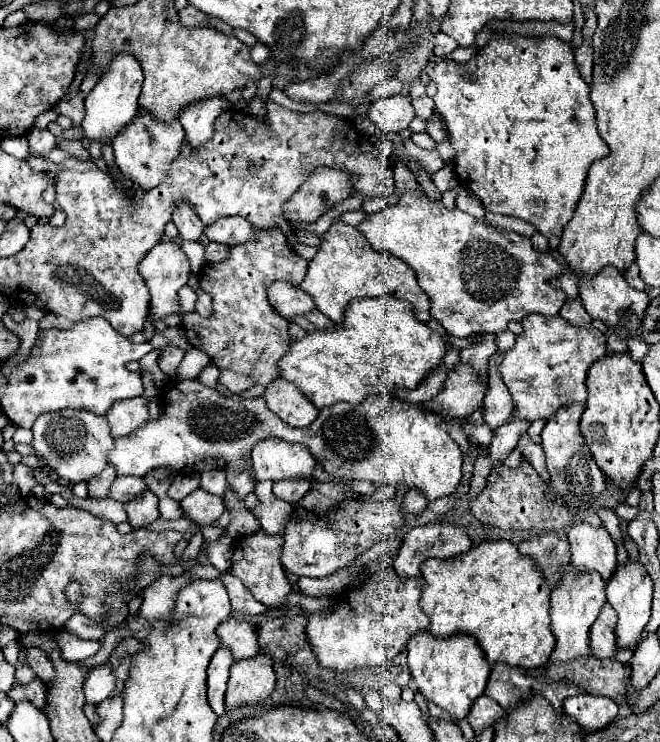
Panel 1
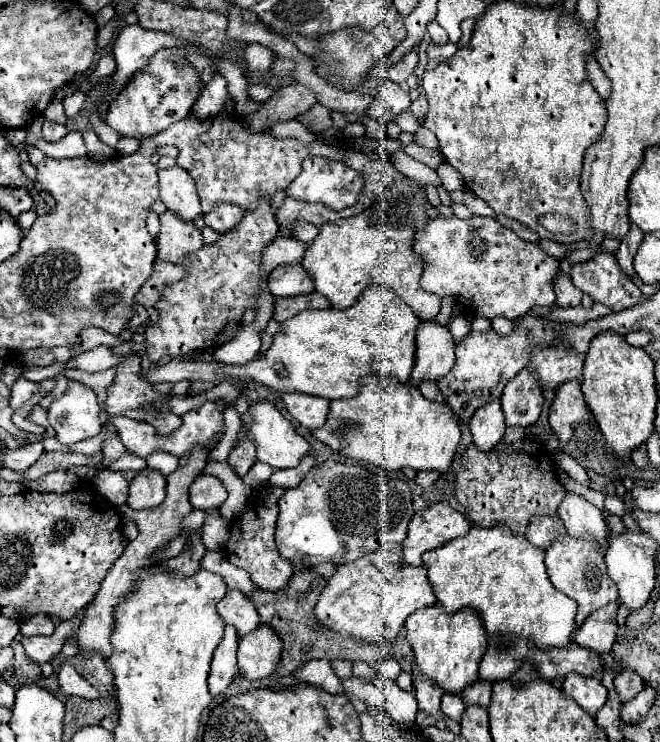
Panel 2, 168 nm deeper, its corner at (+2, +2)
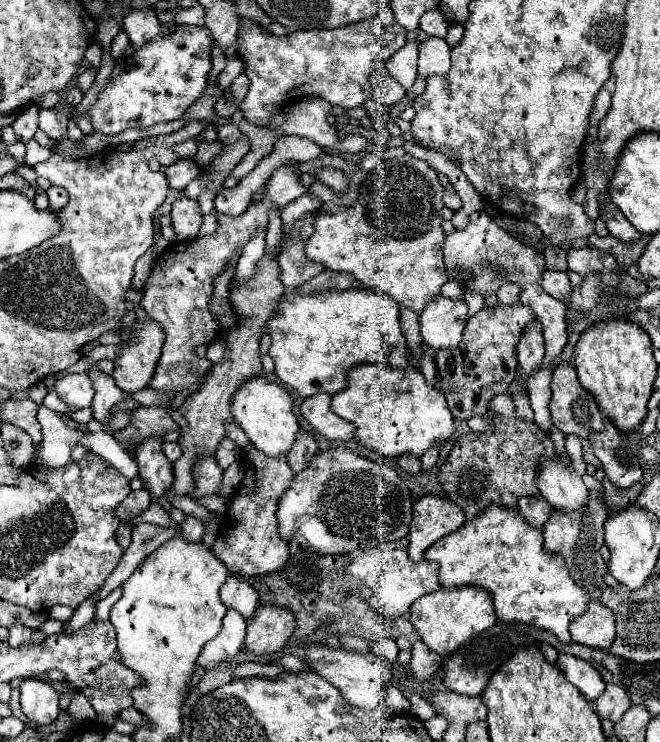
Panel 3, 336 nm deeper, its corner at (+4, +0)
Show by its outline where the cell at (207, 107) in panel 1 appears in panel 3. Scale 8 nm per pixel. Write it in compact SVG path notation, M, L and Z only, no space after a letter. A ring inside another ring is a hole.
M240 57L230 59L230 61L226 63L226 67L224 67L224 71L218 75L218 87L220 87L220 89L228 89L230 83L236 79L236 75L242 73L242 71L244 71L242 59L240 59Z

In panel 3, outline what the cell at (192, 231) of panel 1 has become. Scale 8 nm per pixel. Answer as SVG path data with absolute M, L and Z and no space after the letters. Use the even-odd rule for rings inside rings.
M178 159L176 163L168 165L164 173L166 173L166 179L168 179L168 187L182 191L192 179L198 177L200 167L192 159Z

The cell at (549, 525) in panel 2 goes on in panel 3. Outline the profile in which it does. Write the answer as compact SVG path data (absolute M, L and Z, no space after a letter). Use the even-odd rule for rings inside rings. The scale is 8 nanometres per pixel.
M534 495L534 497L522 497L522 503L518 503L518 511L530 527L544 529L544 523L546 519L550 519L552 509L540 495Z

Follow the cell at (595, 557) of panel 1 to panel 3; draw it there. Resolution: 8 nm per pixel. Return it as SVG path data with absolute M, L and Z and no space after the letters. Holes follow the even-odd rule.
M542 459L540 475L536 479L542 497L560 511L576 511L588 503L588 489L584 481L574 473L572 465L556 459Z

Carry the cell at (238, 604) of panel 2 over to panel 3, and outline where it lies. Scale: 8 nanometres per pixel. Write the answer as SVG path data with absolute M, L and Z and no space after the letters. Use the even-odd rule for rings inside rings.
M230 575L220 587L220 601L228 609L238 611L244 619L250 619L258 609L258 593L250 587L250 583L236 575Z

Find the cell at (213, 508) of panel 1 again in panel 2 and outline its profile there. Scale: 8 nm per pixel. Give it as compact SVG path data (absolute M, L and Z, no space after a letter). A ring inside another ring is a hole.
M202 473L196 477L196 481L190 485L190 503L194 509L202 511L216 511L224 501L228 493L222 481L214 475Z

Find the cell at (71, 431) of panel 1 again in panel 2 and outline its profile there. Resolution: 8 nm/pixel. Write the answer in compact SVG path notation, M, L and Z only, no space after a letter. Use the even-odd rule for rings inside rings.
M68 379L64 395L50 403L48 421L54 427L58 441L72 445L102 431L98 413L100 405L96 401L96 393L88 385Z

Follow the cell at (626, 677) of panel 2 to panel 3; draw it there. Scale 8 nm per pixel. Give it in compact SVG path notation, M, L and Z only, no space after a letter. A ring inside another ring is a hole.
M608 683L606 691L596 699L596 713L600 717L608 717L614 723L620 721L620 717L630 709L630 699L624 687L616 683Z

